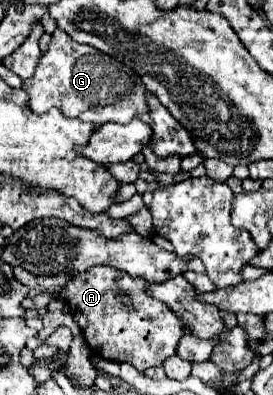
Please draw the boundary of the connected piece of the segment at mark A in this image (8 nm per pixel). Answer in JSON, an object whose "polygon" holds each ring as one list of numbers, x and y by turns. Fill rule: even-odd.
{"polygon":[[91,267,83,273,71,275,59,295,45,291,33,297,33,311,41,311,55,297,61,297,70,307,76,323,93,353,111,361,125,361,139,371,147,367,159,367,167,357,175,355,177,343,183,337,181,321,159,299,145,293,145,281,131,277,113,267]]}

